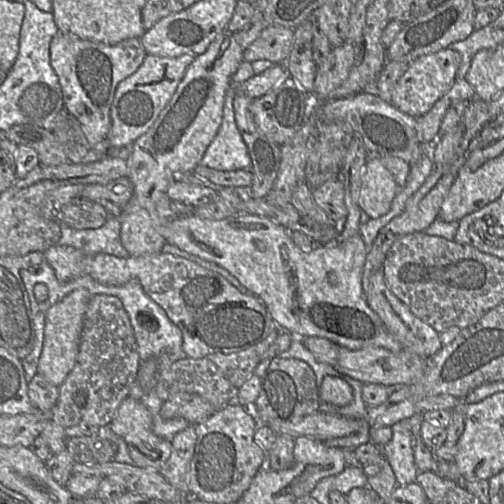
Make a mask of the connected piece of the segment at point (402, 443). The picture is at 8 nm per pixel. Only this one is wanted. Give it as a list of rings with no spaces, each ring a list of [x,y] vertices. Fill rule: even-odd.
[[[401,420],[391,426],[392,438],[382,447],[399,485],[416,481],[419,470],[415,464],[413,451],[413,434],[408,420]]]

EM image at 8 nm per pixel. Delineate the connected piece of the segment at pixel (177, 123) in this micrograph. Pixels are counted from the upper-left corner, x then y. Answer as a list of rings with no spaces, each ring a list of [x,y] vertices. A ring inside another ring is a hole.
[[[225,32],[219,35],[204,53],[195,56],[169,103],[149,130],[131,145],[127,178],[133,186],[133,196],[118,218],[121,242],[129,256],[162,252],[162,248],[167,243],[162,236],[162,226],[178,217],[171,209],[172,200],[167,196],[167,189],[183,173],[193,171],[201,163],[207,147],[221,125],[225,94],[232,86],[232,75],[243,61],[243,51],[244,49],[235,41],[231,33]]]

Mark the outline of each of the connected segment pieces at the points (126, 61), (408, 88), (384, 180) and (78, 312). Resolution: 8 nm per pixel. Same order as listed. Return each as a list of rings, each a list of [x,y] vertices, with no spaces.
[[[58,31],[51,40],[50,65],[61,87],[64,108],[78,120],[89,145],[107,143],[111,128],[110,108],[117,85],[132,75],[146,56],[140,38],[106,45]]]
[[[451,47],[420,56],[395,84],[391,102],[403,113],[415,118],[421,117],[452,88],[460,63],[461,54]]]
[[[369,155],[362,172],[358,197],[359,208],[370,218],[386,214],[399,190],[398,184],[381,158]]]
[[[75,289],[46,313],[43,348],[38,362],[38,371],[48,383],[58,388],[75,365],[79,350],[80,334],[87,306],[92,298],[87,289]]]

